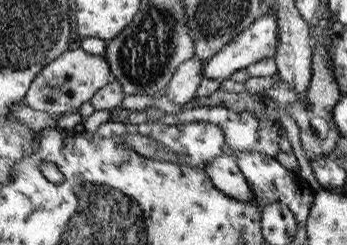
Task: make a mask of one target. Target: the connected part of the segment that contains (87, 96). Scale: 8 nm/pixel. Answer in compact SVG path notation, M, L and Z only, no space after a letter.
M69 49L59 58L49 63L40 72L29 87L25 104L36 111L58 117L62 114L78 111L82 104L89 102L101 88L113 79L111 65L104 55L93 55L79 49Z

